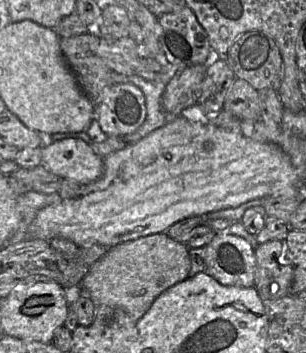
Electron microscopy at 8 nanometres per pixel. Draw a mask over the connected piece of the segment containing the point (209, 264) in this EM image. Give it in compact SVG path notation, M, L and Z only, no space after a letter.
M216 233L205 250L205 272L217 282L223 286L254 287L255 253L245 239Z

